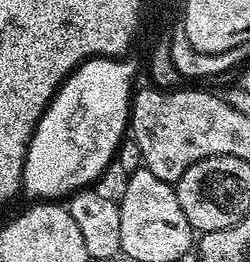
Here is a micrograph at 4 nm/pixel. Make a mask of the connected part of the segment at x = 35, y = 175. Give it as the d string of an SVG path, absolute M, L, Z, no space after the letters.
M100 57L97 59L89 59L86 63L79 64L70 75L63 81L63 86L55 93L55 98L48 105L47 111L35 127L35 132L31 138L31 143L27 146L27 156L23 162L23 182L21 184L24 192L28 191L31 195L36 195L34 198L39 201L59 201L64 197L70 196L72 193L84 190L107 166L112 166L113 160L116 158L119 144L123 142L129 131L129 116L131 114L131 100L133 98L133 86L131 82L135 79L135 67L131 63L126 63L128 60L123 57Z

